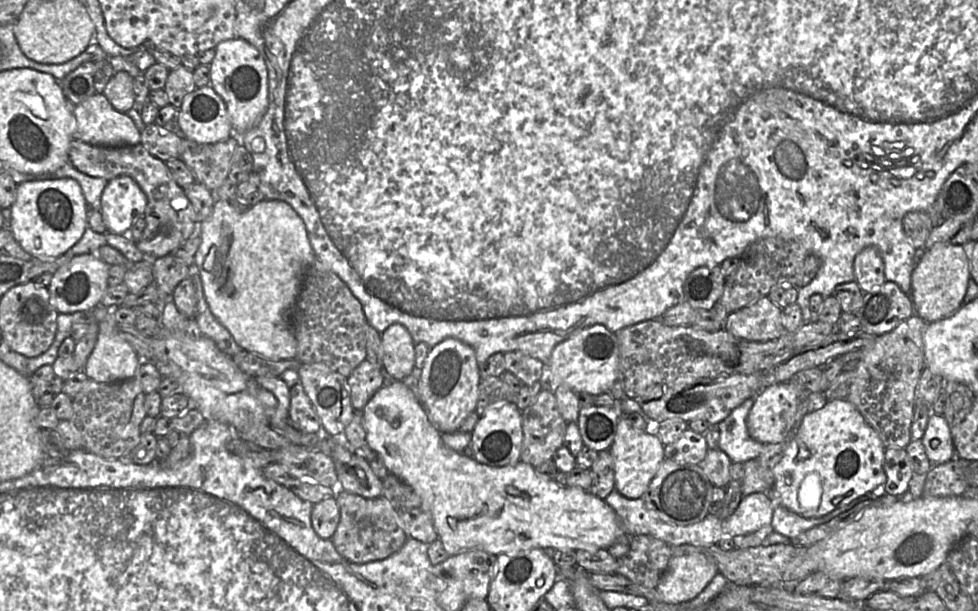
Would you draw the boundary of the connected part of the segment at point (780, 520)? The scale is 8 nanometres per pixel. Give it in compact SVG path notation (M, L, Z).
M868 495L859 497L849 503L848 505L838 507L829 514L819 517L819 518L804 518L781 504L778 504L773 509L773 516L771 521L771 526L774 532L782 534L789 537L790 539L796 538L802 532L811 529L820 524L824 524L830 521L832 518L844 513L855 505L861 503L864 500L869 499Z

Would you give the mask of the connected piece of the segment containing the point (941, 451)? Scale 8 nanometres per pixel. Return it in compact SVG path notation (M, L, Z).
M930 414L921 442L933 465L946 463L955 457L950 427L943 415Z

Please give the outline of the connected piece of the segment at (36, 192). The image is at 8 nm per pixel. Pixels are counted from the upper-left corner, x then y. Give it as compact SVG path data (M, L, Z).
M46 178L17 184L16 198L10 207L10 230L16 242L28 254L42 261L53 261L74 246L88 227L88 205L80 185L71 178Z

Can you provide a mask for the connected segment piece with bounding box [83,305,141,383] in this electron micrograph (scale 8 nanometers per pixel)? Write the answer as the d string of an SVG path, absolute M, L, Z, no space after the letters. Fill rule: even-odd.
M97 305L91 310L92 319L98 322L98 335L94 349L83 368L88 379L98 383L113 383L134 379L141 359L131 345L118 333L118 323L113 316L114 308Z

